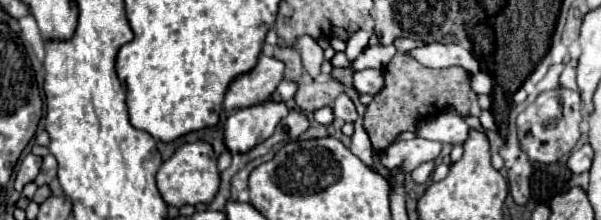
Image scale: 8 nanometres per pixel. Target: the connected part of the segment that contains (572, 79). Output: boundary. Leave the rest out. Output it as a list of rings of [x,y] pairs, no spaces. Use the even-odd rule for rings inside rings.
[[[570,60],[564,66],[564,72],[560,76],[560,86],[570,88],[570,90],[578,90],[578,84],[576,84],[576,60]]]

